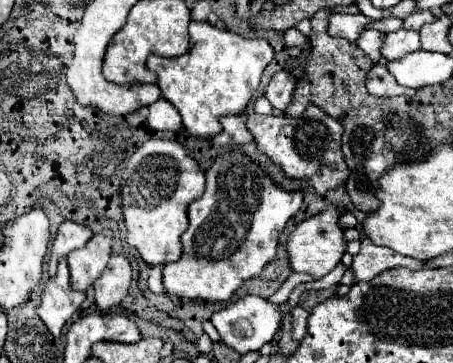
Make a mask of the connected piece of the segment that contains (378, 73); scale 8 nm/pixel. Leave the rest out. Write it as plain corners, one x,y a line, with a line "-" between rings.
373,64
373,68
367,74
365,86
367,86
367,92
373,96
399,96
399,94
413,96
415,94
413,88
399,86
383,64

